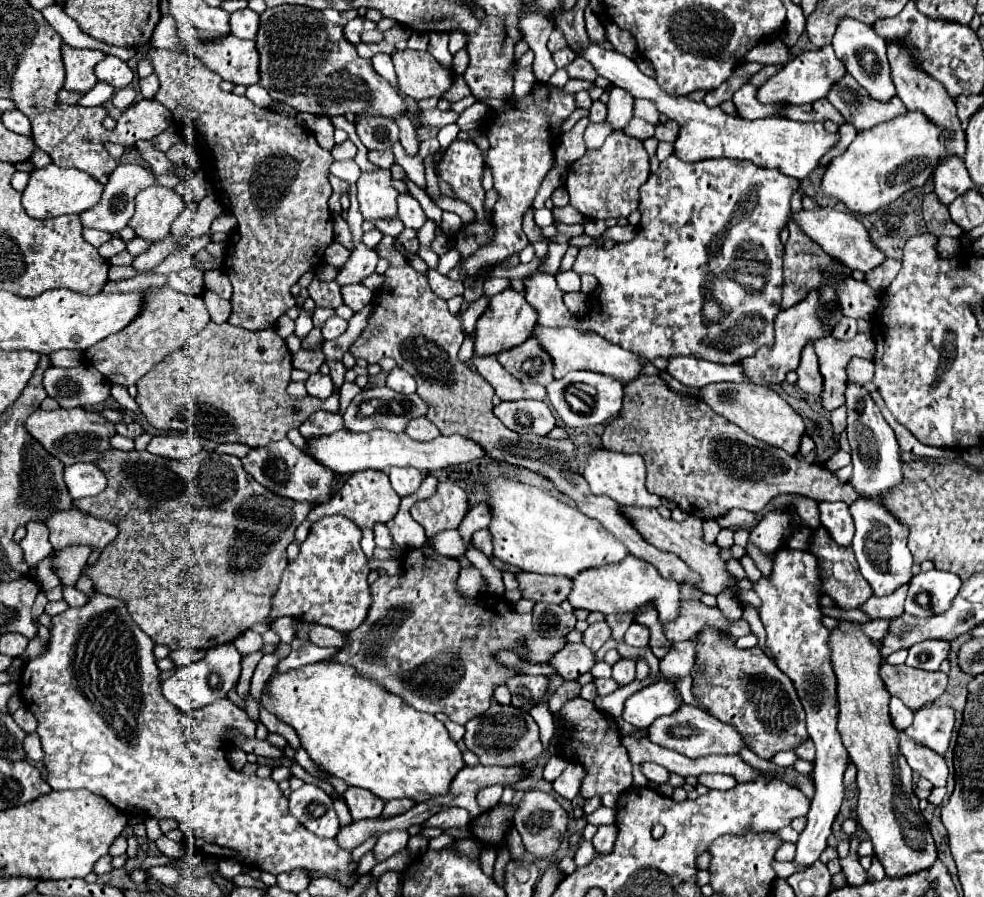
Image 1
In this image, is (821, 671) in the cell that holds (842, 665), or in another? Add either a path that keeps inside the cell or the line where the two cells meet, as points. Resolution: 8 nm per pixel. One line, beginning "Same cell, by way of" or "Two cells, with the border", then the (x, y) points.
Two cells, with the border (830, 632), (832, 666), (835, 677), (837, 677), (839, 706), (837, 729), (841, 734), (841, 741), (845, 747)

